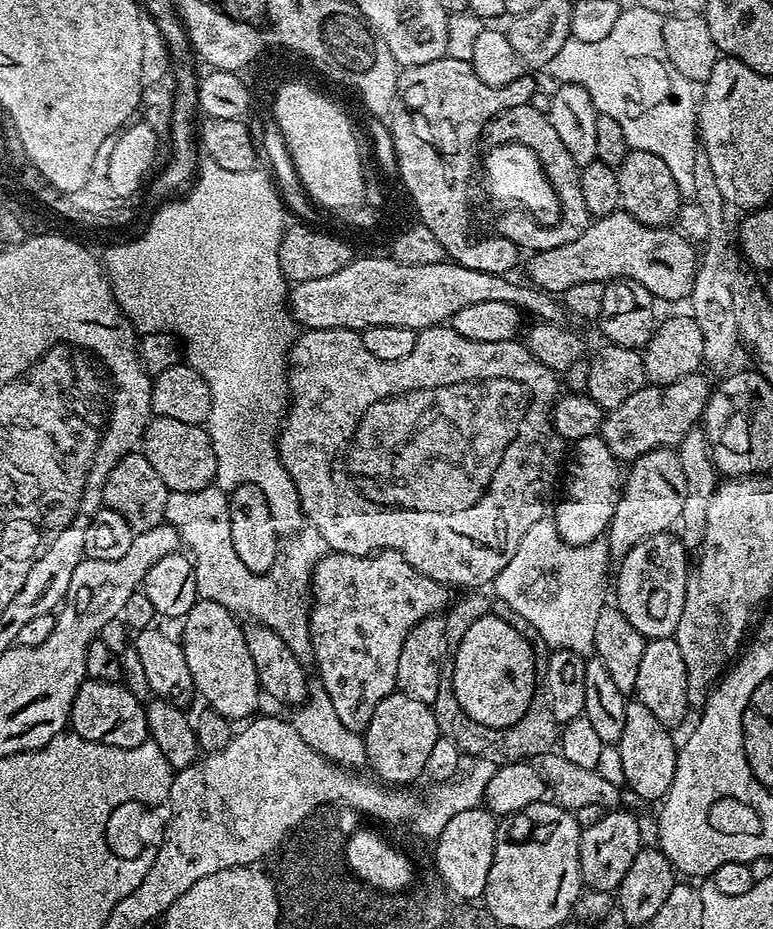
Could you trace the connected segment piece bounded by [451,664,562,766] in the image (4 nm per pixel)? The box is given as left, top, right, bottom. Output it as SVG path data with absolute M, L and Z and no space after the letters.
M537 664L535 694L532 695L531 704L522 719L510 727L488 727L484 723L474 722L461 709L458 700L452 700L451 740L463 755L494 762L498 766L523 763L553 751L560 741L562 726L555 717L554 706L550 703L550 688L545 684L545 680L546 664Z

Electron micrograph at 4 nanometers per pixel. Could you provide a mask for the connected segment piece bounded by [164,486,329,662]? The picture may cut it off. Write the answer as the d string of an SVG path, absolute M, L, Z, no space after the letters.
M215 486L197 492L169 492L166 498L165 521L178 530L183 547L189 548L187 551L194 561L197 597L218 602L237 617L253 616L252 620L257 625L276 631L300 661L311 661L313 655L308 595L312 572L329 551L328 544L316 528L305 526L283 545L282 555L269 572L251 572L242 558L238 558L238 550L234 550L230 536L228 498L227 491Z

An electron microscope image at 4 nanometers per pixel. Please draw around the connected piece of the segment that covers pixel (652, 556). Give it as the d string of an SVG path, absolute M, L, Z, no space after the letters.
M659 532L657 536L646 538L638 542L619 561L620 573L616 576L616 600L615 603L620 613L646 638L658 636L672 636L678 626L678 618L682 618L684 599L686 598L686 586L690 575L690 563L688 564L689 549L684 547L682 541L668 532Z

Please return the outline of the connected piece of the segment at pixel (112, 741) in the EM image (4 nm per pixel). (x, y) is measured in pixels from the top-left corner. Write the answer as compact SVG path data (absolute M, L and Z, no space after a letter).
M85 679L84 685L72 703L71 731L90 742L98 742L115 748L133 748L149 743L149 731L145 705L123 683L111 684Z

